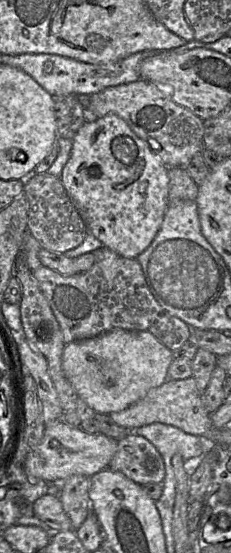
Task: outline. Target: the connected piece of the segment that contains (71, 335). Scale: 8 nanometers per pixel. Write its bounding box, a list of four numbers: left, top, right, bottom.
[32,247,191,351]

